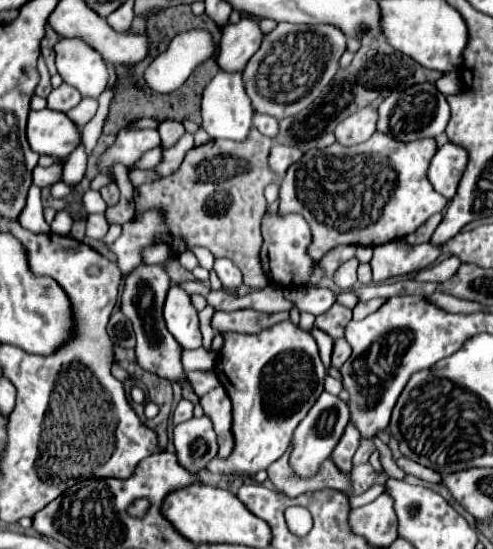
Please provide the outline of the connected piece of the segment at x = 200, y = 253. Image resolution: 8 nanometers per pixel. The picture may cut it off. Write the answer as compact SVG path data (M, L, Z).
M191 246L189 248L197 258L199 258L199 266L203 266L203 268L207 268L207 270L211 270L213 268L213 254L207 250L207 248L203 248L203 246Z

